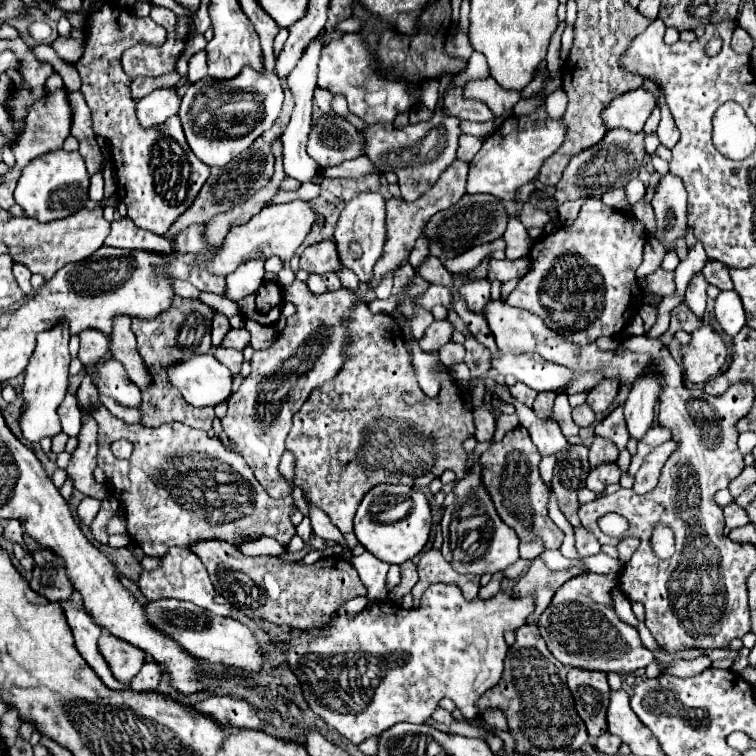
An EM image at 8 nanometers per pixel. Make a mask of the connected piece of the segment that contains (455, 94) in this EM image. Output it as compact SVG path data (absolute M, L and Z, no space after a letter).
M454 88L444 96L444 114L454 116L458 120L476 120L476 122L494 118L484 102L466 100L462 96L462 88Z

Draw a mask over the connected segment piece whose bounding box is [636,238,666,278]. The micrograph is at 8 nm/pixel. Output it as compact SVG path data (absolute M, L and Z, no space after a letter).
M656 238L654 240L648 240L646 242L646 248L644 248L644 260L642 260L640 268L636 270L638 272L636 278L644 278L644 276L652 274L660 266L664 254L666 254L666 250L662 248L662 244Z

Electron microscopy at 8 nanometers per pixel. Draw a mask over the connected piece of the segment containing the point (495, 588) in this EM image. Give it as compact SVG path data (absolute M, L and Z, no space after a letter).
M496 574L496 576L492 576L492 580L480 590L480 594L478 594L478 598L480 600L488 600L488 598L494 598L498 592L500 592L500 582L502 582L502 574Z

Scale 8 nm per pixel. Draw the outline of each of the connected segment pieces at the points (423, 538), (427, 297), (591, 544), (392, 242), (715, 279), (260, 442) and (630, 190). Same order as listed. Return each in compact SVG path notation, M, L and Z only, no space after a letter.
M380 484L364 496L354 518L354 532L360 544L378 560L388 564L402 564L412 560L428 542L432 528L432 510L424 492L410 486Z
M430 286L418 300L416 300L416 304L418 306L422 306L422 308L432 308L432 306L436 306L436 304L442 304L442 306L450 306L450 302L452 302L452 298L450 298L452 294L450 294L450 290L446 288L446 286Z
M582 526L574 528L574 538L576 538L576 550L580 556L592 556L592 554L600 552L600 542L586 528L582 528Z
M456 160L438 178L438 182L424 196L420 196L416 202L406 202L402 198L390 198L390 200L386 200L386 228L388 228L388 238L386 238L382 256L376 262L376 266L374 266L374 286L380 282L380 278L386 272L394 270L400 264L400 260L404 260L404 258L410 256L410 252L414 248L414 242L420 236L422 226L426 224L426 220L430 220L430 216L434 216L438 210L450 208L452 204L456 204L466 194L466 176L468 176L468 164Z
M708 260L702 272L704 272L704 278L708 278L708 284L718 286L720 290L734 290L726 264L716 262L716 260Z
M294 280L292 286L284 290L284 298L296 304L296 314L286 320L284 332L268 350L252 354L250 376L228 400L228 412L222 420L222 428L232 444L232 450L246 460L256 480L272 498L284 498L292 492L292 486L278 472L292 416L300 410L300 404L304 404L316 386L338 374L346 360L342 350L346 342L344 318L350 314L352 304L366 294L368 288L360 284L360 296L348 292L346 288L312 296L304 282Z
M634 178L630 180L626 186L624 186L624 192L626 192L626 200L628 200L628 206L624 206L624 212L628 212L632 216L632 208L636 202L640 202L646 194L646 186L642 184L640 178Z

